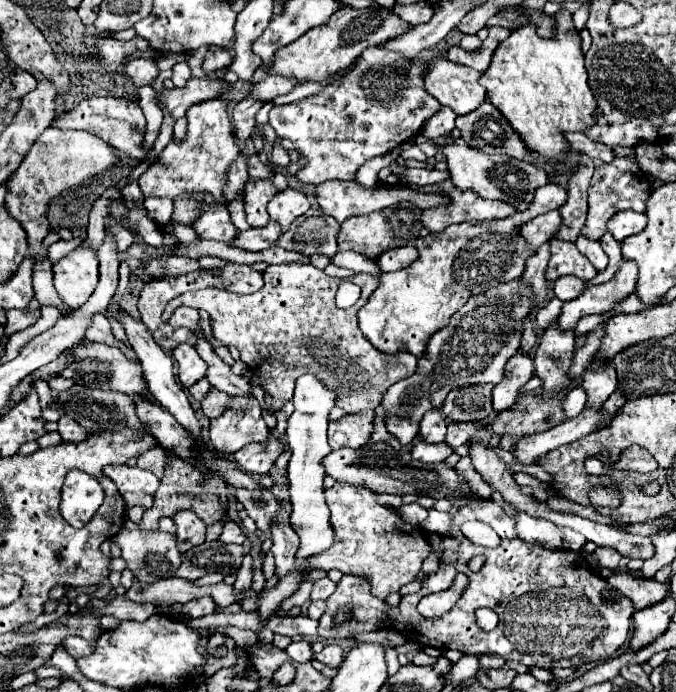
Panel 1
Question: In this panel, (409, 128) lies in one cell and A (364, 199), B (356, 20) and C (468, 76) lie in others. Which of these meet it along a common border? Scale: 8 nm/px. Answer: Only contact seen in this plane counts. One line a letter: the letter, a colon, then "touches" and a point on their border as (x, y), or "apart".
A: touches (334, 179)
B: touches (366, 49)
C: touches (425, 88)

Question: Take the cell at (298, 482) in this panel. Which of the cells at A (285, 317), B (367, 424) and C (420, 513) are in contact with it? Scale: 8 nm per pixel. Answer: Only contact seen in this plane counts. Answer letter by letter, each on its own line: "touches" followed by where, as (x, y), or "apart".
A: touches (318, 380)
B: touches (328, 436)
C: apart

